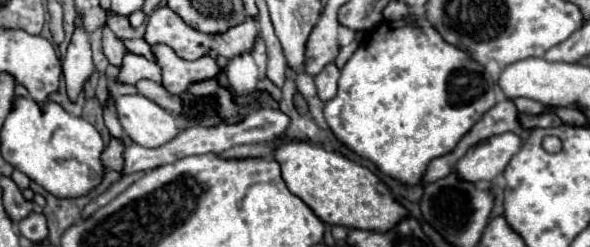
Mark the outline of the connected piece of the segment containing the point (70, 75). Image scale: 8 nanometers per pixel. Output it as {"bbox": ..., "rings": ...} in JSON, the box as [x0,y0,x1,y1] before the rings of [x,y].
{"bbox":[63,20,95,102],"rings":[[[77,20],[77,30],[69,44],[67,56],[63,58],[63,76],[67,82],[67,96],[71,102],[77,102],[85,84],[93,76],[93,70],[95,70],[95,64],[91,58],[89,34],[85,32],[81,20]]]}

